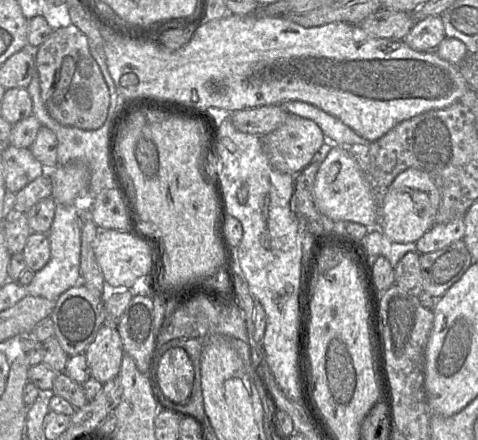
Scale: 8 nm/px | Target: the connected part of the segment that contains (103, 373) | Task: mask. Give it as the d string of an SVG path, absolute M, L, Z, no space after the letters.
M102 325L84 352L91 377L104 384L118 376L124 353L117 328Z

